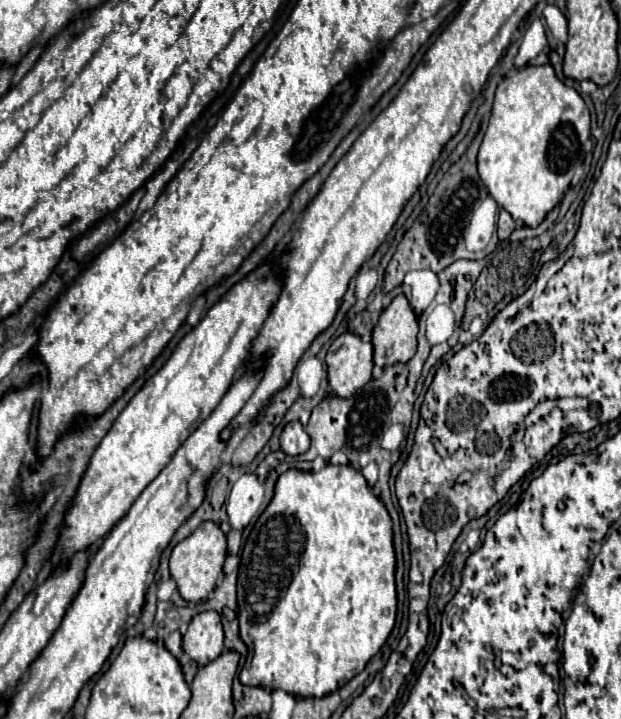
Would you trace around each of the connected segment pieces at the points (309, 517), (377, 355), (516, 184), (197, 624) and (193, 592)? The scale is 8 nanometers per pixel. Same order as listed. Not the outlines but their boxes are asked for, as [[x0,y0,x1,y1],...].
[[238,464,398,696],[372,294,418,366],[478,64,590,228],[182,612,224,666],[170,520,228,602]]

